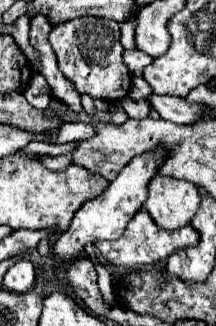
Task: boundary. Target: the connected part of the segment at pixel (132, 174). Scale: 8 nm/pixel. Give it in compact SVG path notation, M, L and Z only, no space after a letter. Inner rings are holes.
M160 146L158 150L146 152L146 154L138 154L134 156L124 168L122 172L108 184L108 188L100 194L100 198L92 198L88 200L72 218L70 228L66 232L62 232L54 244L54 254L60 260L74 260L80 256L82 248L86 242L96 242L100 240L116 240L124 234L126 224L132 220L132 216L142 208L144 198L148 196L148 182L156 176L156 170L160 168L160 164L166 160L164 154L164 146Z

